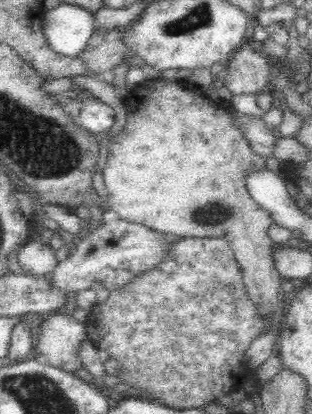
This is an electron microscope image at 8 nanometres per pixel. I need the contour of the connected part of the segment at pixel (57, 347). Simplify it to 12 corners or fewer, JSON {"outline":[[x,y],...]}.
{"outline":[[54,314],[40,324],[36,354],[66,372],[79,369],[85,323]]}

